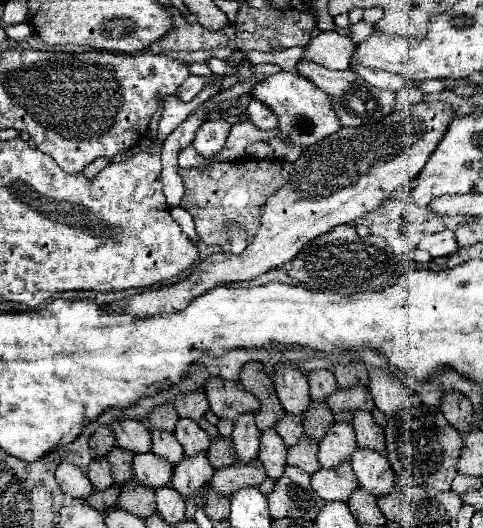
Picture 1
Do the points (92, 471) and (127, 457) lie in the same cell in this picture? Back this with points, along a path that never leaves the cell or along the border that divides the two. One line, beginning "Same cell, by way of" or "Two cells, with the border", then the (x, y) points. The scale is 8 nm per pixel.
Two cells, with the border (106, 457), (107, 462), (109, 462), (111, 467), (114, 483)

